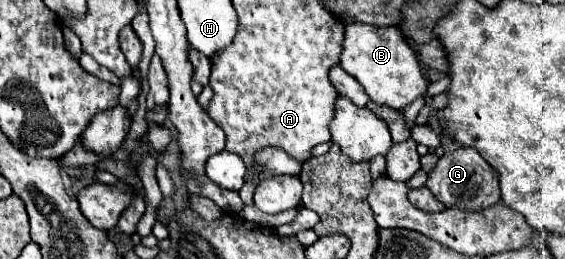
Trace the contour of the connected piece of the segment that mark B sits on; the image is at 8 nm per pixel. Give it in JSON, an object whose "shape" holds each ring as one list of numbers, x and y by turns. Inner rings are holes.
{"shape":[[347,24,341,62,343,70,351,74,381,106,389,106,395,110,403,110,411,106,417,98,427,96,427,80,421,74,421,66,417,62,415,52,405,42,405,36,399,28,379,28,371,24]]}

